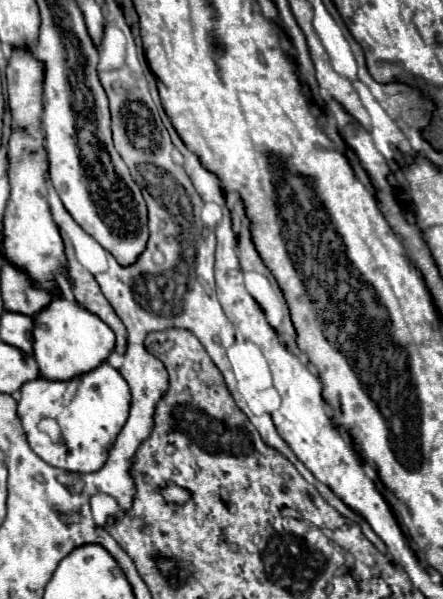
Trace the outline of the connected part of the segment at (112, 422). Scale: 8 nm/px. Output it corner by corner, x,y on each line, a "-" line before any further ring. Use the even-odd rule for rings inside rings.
102,364
88,374
68,382
48,382
44,378
26,382
18,402
18,418
30,448
50,466
68,472
96,472
104,466
114,438
122,430
130,410
130,388
122,374
110,364
-
52,416
62,430
62,442
52,444
48,434
36,428
36,418

